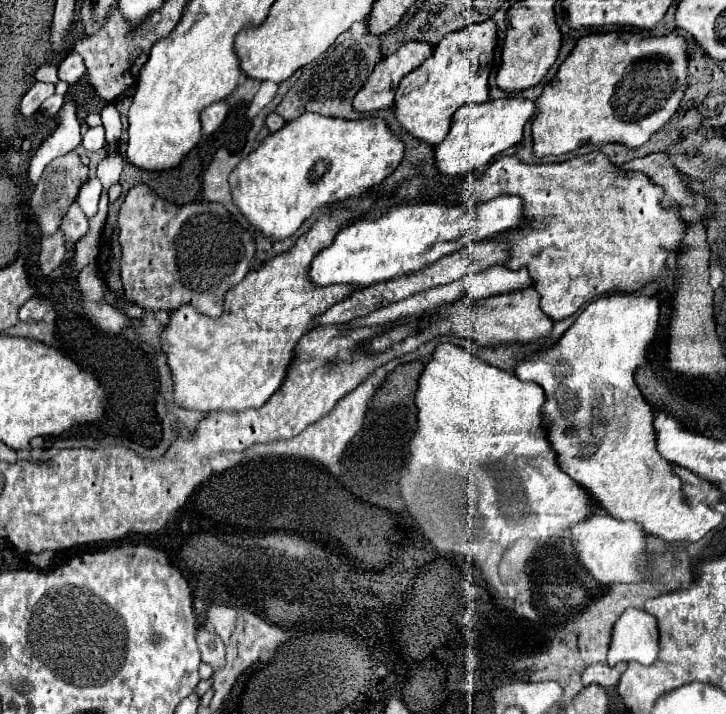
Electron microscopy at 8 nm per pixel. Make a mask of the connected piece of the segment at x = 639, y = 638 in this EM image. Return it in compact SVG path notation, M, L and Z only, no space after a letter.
M628 608L614 624L612 644L608 650L608 664L618 662L640 662L652 664L658 658L660 632L656 618L644 610Z

